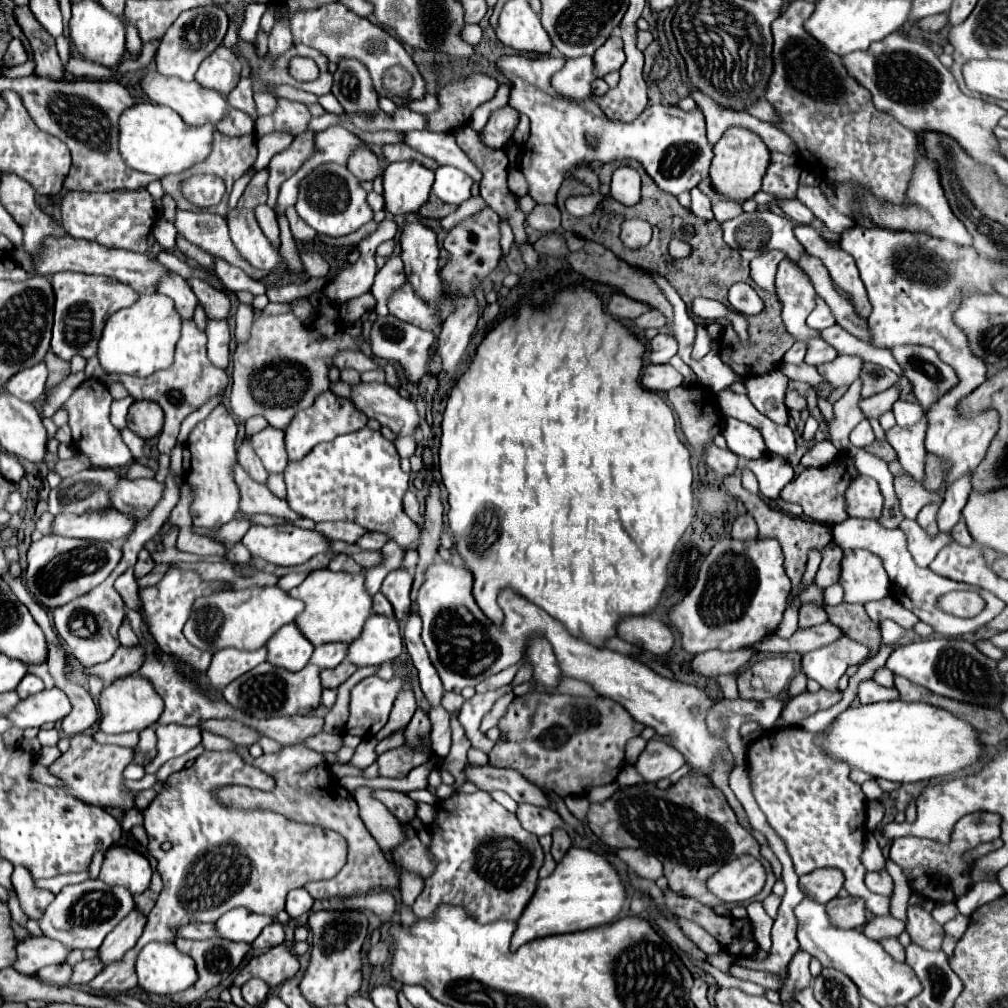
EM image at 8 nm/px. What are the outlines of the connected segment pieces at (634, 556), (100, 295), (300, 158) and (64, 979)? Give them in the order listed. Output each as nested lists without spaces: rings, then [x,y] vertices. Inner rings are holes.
[[[577,287],[573,291],[561,291],[549,307],[521,307],[515,317],[503,319],[481,341],[469,369],[453,387],[441,423],[443,435],[439,447],[439,473],[449,493],[447,519],[455,549],[465,569],[473,573],[475,603],[479,603],[479,609],[493,625],[501,627],[503,623],[497,597],[503,589],[511,589],[561,621],[569,635],[583,637],[597,649],[605,649],[607,639],[617,637],[617,625],[621,619],[647,615],[657,607],[659,597],[667,587],[667,567],[675,555],[675,547],[693,521],[693,473],[689,451],[675,433],[671,409],[657,393],[643,389],[637,381],[643,367],[643,353],[645,347],[635,339],[635,335],[605,313],[601,301],[591,291]]]
[[[55,273],[51,277],[55,289],[55,325],[51,351],[59,355],[59,359],[71,361],[73,355],[93,357],[97,353],[97,343],[101,339],[101,331],[105,321],[119,309],[131,307],[139,293],[133,287],[127,287],[115,277],[105,275],[81,275],[81,273]]]
[[[303,131],[301,135],[297,135],[293,139],[293,143],[277,153],[271,163],[269,163],[269,199],[267,205],[275,211],[275,203],[279,197],[279,183],[283,183],[283,179],[289,179],[299,167],[301,163],[305,163],[305,159],[313,153],[313,131]]]
[[[51,965],[51,967],[39,969],[35,975],[45,983],[51,983],[55,987],[63,987],[63,985],[69,985],[71,967],[69,965]]]

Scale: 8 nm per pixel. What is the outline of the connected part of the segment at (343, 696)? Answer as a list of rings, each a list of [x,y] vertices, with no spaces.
[[[357,669],[345,683],[343,687],[339,687],[337,691],[337,701],[335,705],[329,709],[329,713],[325,715],[325,723],[323,723],[323,731],[343,731],[345,723],[347,723],[347,715],[349,715],[349,691],[353,685],[357,685],[361,679],[373,675],[375,669]]]

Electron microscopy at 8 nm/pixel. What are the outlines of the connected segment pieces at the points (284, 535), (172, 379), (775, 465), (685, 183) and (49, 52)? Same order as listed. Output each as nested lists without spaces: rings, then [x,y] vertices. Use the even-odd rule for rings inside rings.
[[[253,525],[253,527],[249,527],[249,531],[245,533],[241,543],[249,549],[249,553],[253,557],[261,557],[267,563],[283,565],[283,567],[287,567],[287,565],[301,565],[301,563],[309,561],[313,555],[329,551],[329,541],[321,533],[299,529],[299,527],[293,527],[293,525],[275,525],[275,527]]]
[[[183,321],[181,333],[183,335],[177,343],[175,361],[169,369],[157,371],[149,377],[135,377],[135,375],[103,375],[101,377],[101,381],[105,385],[117,383],[117,381],[123,383],[133,399],[151,399],[151,401],[161,405],[161,409],[165,411],[165,425],[163,425],[157,449],[159,449],[159,453],[165,453],[165,455],[169,455],[177,443],[181,421],[187,415],[191,415],[193,411],[197,411],[211,395],[215,395],[219,389],[223,389],[227,385],[227,373],[221,367],[215,367],[211,363],[211,359],[207,359],[207,335],[205,335],[205,331],[201,331],[195,325],[195,321]]]
[[[765,453],[759,459],[745,461],[739,465],[739,469],[753,471],[753,475],[759,481],[761,493],[769,499],[779,497],[779,491],[793,479],[793,469],[791,469],[789,461],[779,455],[773,455],[773,453]]]
[[[503,55],[498,61],[498,70],[511,83],[509,105],[517,107],[519,113],[527,113],[531,119],[531,135],[523,145],[521,171],[529,183],[529,195],[539,205],[557,205],[557,191],[563,177],[573,177],[591,187],[590,206],[605,200],[599,192],[598,175],[583,162],[613,163],[619,159],[635,159],[653,177],[661,191],[679,197],[683,191],[691,191],[707,175],[713,149],[705,137],[703,113],[687,113],[678,107],[661,104],[646,107],[643,113],[631,121],[611,121],[607,115],[589,99],[571,101],[553,95],[551,77],[563,67],[565,59],[539,57],[531,59],[525,55]],[[587,137],[595,139],[595,145],[587,143]]]
[[[15,7],[15,17],[33,49],[33,59],[35,59],[33,73],[43,75],[47,79],[65,79],[65,69],[61,67],[55,39],[51,35],[47,35],[47,31],[31,15],[29,7]]]

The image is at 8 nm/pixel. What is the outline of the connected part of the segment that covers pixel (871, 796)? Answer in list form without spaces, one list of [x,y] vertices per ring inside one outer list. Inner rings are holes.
[[[871,779],[871,781],[863,783],[863,785],[861,785],[861,789],[863,789],[863,793],[865,793],[865,797],[867,797],[869,801],[875,801],[875,799],[879,799],[879,797],[883,795],[883,791],[881,791],[881,787],[877,785],[877,781],[875,781],[875,779]]]

